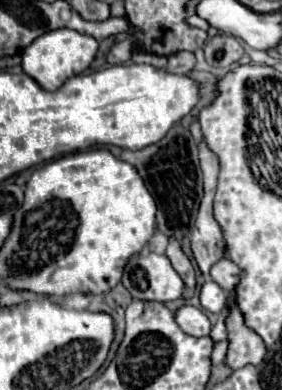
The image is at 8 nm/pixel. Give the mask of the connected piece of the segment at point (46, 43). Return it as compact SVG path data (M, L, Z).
M59 28L41 34L21 52L21 68L31 76L43 90L59 90L63 82L71 76L77 76L89 68L97 52L97 40L93 36L81 34L71 28Z

